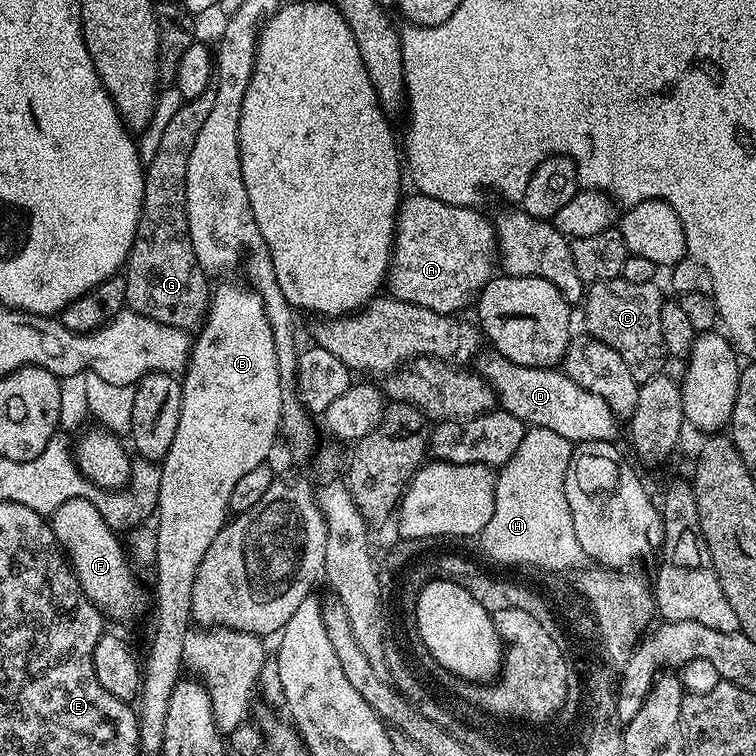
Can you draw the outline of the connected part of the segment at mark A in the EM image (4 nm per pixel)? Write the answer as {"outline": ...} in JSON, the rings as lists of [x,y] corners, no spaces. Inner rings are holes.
{"outline":[[[405,195],[396,213],[396,235],[392,242],[390,271],[386,277],[386,288],[397,300],[417,304],[426,310],[441,314],[456,314],[459,308],[473,303],[480,289],[492,279],[492,260],[498,256],[498,234],[493,221],[487,220],[475,207],[462,204],[447,204],[438,198]]]}

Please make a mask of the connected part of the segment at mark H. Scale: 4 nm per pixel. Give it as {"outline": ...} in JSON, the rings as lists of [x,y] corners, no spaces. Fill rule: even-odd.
{"outline":[[[529,427],[514,458],[499,469],[496,478],[494,514],[482,533],[484,548],[493,560],[504,564],[533,564],[559,572],[561,565],[586,559],[574,534],[574,522],[564,493],[564,479],[572,457],[573,445],[554,430]]]}

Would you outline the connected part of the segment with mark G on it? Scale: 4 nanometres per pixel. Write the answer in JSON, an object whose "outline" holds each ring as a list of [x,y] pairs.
{"outline":[[[210,86],[198,98],[184,100],[181,108],[169,118],[160,132],[160,141],[152,152],[152,161],[147,161],[144,173],[144,200],[140,203],[140,217],[136,227],[136,237],[132,249],[128,251],[128,259],[122,269],[126,282],[125,305],[131,311],[142,314],[159,324],[192,330],[208,315],[210,299],[209,277],[204,267],[194,254],[194,246],[188,237],[188,211],[184,205],[184,183],[186,170],[190,162],[190,150],[194,150],[194,141],[198,139],[198,130],[202,130],[202,122],[206,122],[214,107],[215,87]]]}

